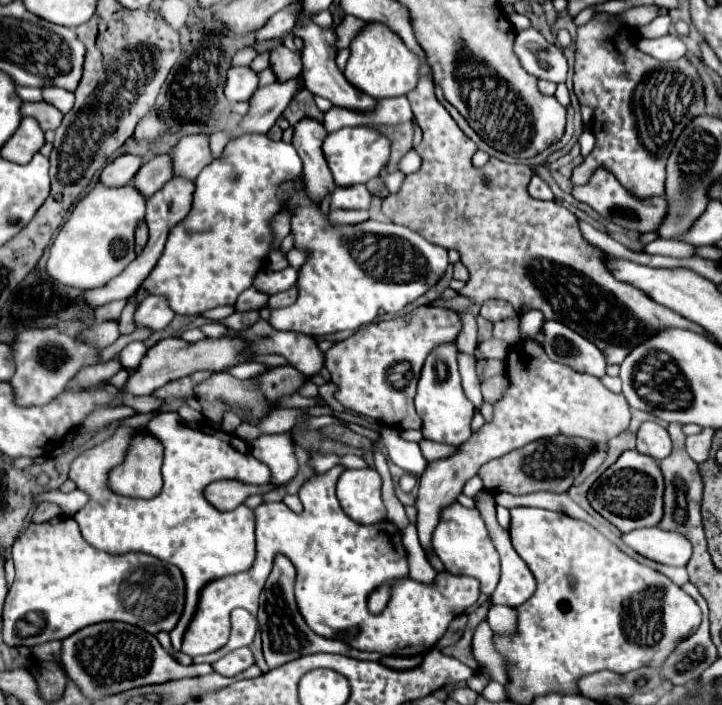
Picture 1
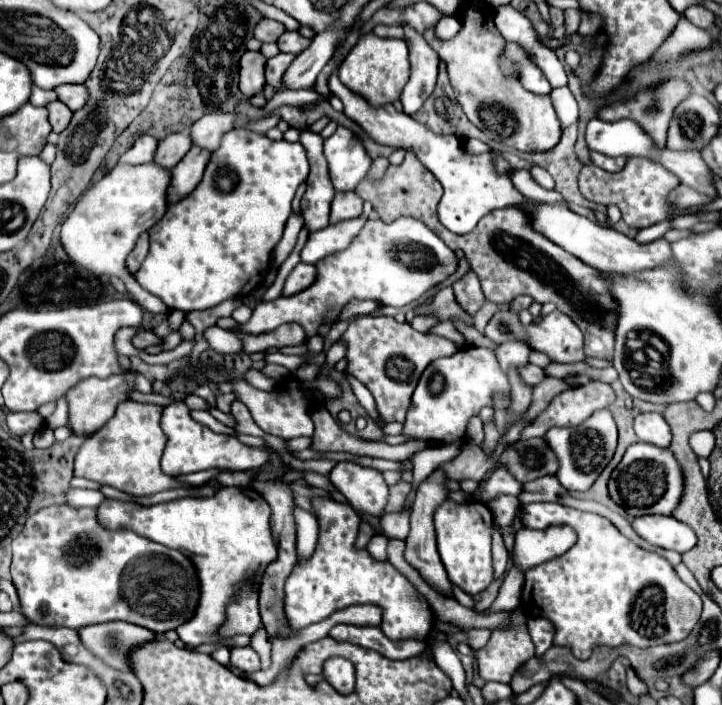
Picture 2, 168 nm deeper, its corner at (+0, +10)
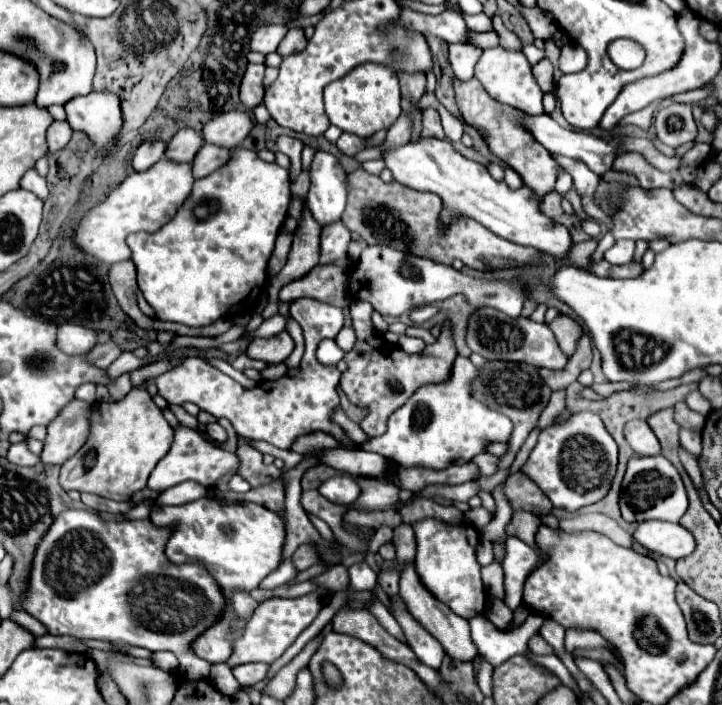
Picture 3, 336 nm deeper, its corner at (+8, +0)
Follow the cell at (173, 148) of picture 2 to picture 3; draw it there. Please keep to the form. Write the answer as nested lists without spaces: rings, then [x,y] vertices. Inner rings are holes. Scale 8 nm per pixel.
[[[184,128],[168,142],[166,158],[174,162],[192,162],[196,152],[202,148],[202,144],[204,144],[204,138],[200,138],[198,130]]]

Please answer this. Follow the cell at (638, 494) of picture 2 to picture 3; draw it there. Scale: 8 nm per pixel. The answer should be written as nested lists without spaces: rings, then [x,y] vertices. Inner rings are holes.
[[[634,456],[628,462],[628,470],[622,482],[622,496],[620,496],[620,510],[622,518],[628,522],[644,522],[644,520],[666,520],[678,522],[688,508],[686,488],[678,470],[662,456]]]

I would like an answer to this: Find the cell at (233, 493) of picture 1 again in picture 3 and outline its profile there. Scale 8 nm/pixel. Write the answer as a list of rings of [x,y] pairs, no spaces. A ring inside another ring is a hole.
[[[144,384],[132,388],[118,402],[100,402],[90,414],[90,434],[86,444],[62,464],[60,486],[70,492],[90,492],[110,500],[130,500],[138,490],[146,488],[152,470],[168,454],[174,430],[152,402]]]

